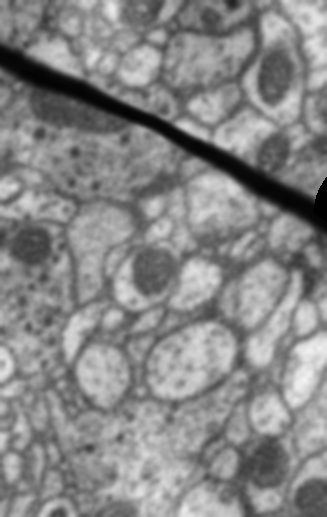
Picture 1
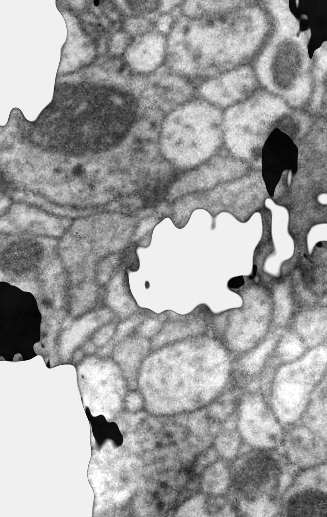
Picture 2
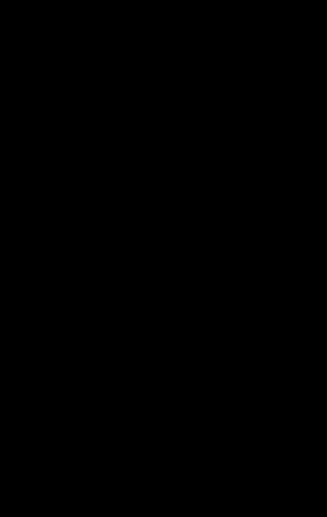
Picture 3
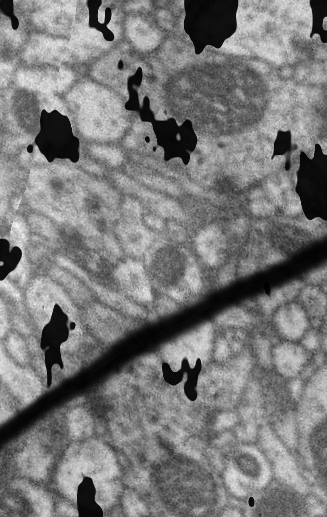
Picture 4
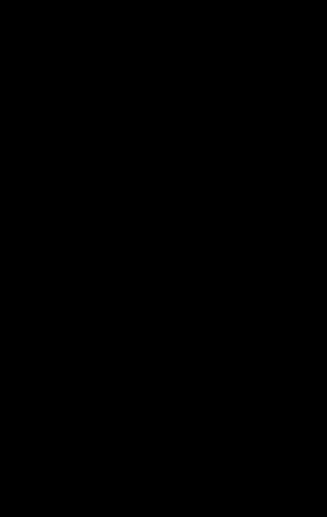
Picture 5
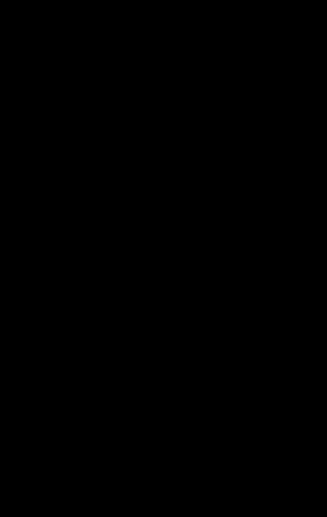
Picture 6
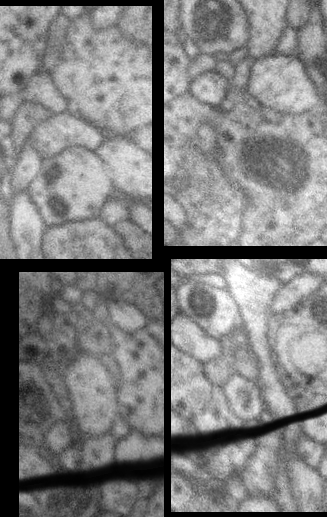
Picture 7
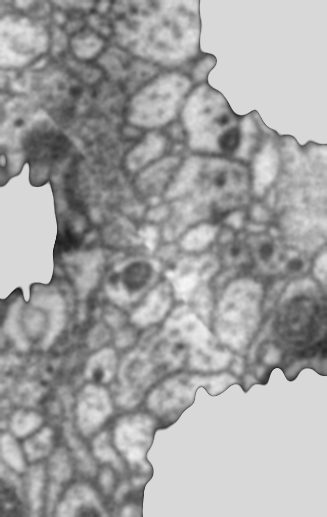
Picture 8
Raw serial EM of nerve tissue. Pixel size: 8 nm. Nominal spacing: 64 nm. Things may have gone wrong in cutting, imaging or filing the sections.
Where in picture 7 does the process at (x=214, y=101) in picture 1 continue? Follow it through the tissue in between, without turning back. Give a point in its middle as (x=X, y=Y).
(x=60, y=131)

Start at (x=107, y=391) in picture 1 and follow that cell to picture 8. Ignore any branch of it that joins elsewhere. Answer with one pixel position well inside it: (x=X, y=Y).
(x=139, y=437)

